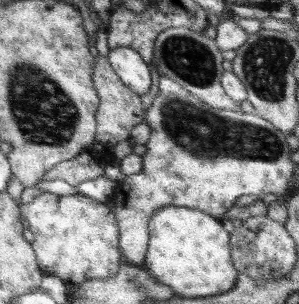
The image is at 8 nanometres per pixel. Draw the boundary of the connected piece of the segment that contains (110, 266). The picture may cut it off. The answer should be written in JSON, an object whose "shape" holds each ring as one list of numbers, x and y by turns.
{"shape":[[43,192,25,204,22,211,29,231,35,236,36,259,46,275,58,277,68,286,117,275,124,260,118,245,116,217,109,203,98,202,79,193,59,196]]}

